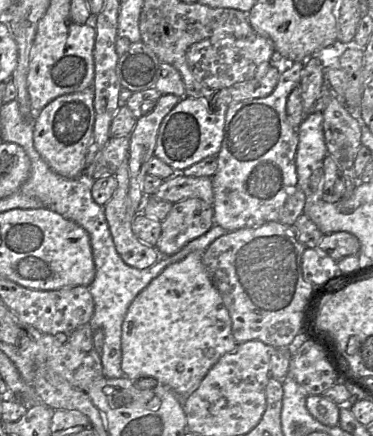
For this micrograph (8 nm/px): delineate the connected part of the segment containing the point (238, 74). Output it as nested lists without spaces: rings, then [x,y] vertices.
[[[258,34],[244,39],[210,37],[192,44],[186,51],[186,61],[198,82],[210,89],[221,89],[253,79],[262,63],[272,62],[275,52],[272,41]]]

